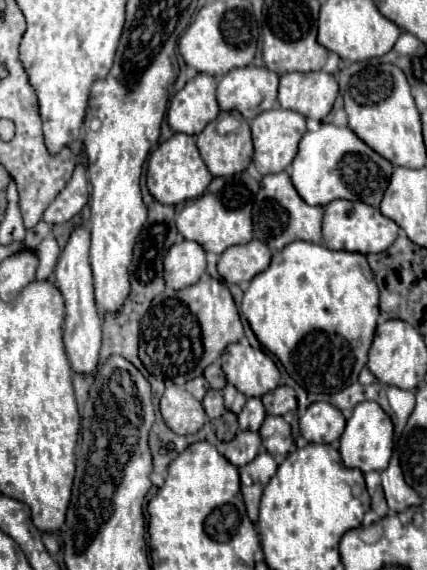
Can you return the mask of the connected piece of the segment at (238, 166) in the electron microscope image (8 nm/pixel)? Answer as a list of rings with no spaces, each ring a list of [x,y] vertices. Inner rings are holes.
[[[210,122],[198,134],[196,142],[200,148],[202,160],[206,162],[214,178],[244,172],[254,156],[248,122],[242,122],[242,132],[224,134],[224,136],[218,134],[216,122]]]

